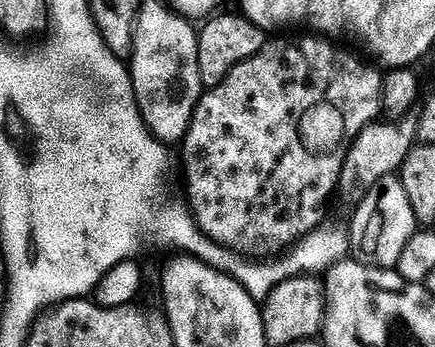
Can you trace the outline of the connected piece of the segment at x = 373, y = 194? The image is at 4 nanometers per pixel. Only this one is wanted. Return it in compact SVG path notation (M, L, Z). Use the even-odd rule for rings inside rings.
M391 176L380 180L357 203L354 219L348 225L348 250L353 261L363 262L378 270L395 269L400 260L400 252L408 245L408 240L419 229L414 219L412 204L408 204L408 192L404 192L401 177Z

